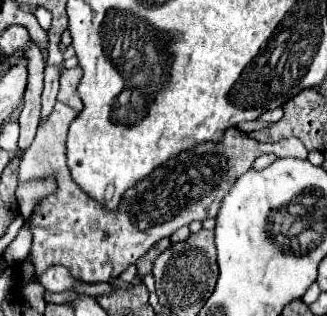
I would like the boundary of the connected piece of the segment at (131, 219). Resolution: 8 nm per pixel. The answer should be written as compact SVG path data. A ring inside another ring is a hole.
M56 102L52 114L38 126L36 140L24 152L24 158L20 164L18 182L28 182L30 178L54 178L56 186L58 186L56 192L38 200L36 208L32 210L30 218L26 220L26 226L32 232L32 248L26 258L34 266L32 282L38 282L40 276L56 264L66 266L70 270L72 278L88 282L88 284L108 282L112 278L118 278L128 266L136 264L136 260L142 258L158 240L172 236L172 232L178 230L180 226L190 224L192 220L214 218L220 210L222 198L228 194L232 184L242 174L246 174L250 170L252 162L258 156L276 154L278 158L302 158L302 160L308 156L308 150L296 138L284 138L274 144L258 142L258 140L250 138L246 132L240 132L238 128L230 128L228 134L224 134L224 140L220 144L200 144L200 148L194 148L192 152L184 152L184 156L178 156L176 160L168 160L168 164L164 164L164 168L160 168L160 172L156 172L156 176L150 176L148 180L144 180L144 184L138 184L136 188L132 188L132 192L128 192L128 196L124 196L124 204L120 204L120 212L108 212L106 208L100 208L100 204L92 204L92 200L88 200L88 196L84 196L80 192L80 188L76 188L76 182L72 180L70 170L66 166L64 142L66 142L66 132L70 128L70 122L74 120L76 114L78 114L76 110L68 108L62 102Z

